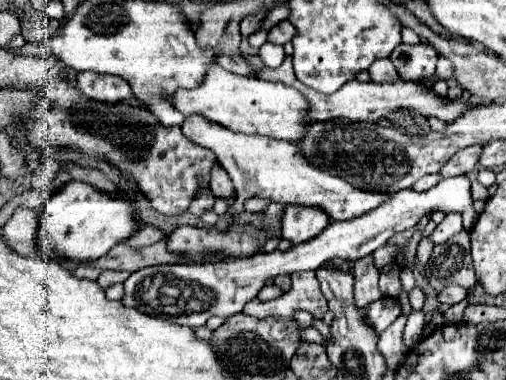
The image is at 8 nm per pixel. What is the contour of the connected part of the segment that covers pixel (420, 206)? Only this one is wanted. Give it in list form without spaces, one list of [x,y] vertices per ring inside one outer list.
[[[468,174],[444,178],[440,184],[430,188],[428,192],[414,192],[402,190],[394,194],[386,204],[374,208],[372,212],[346,220],[346,222],[330,222],[316,238],[292,246],[286,252],[274,250],[270,254],[254,254],[250,258],[238,260],[224,260],[214,264],[162,264],[162,266],[148,266],[128,276],[124,282],[126,294],[122,302],[130,308],[136,308],[142,314],[168,320],[172,324],[182,324],[188,328],[200,328],[212,316],[230,318],[240,314],[244,306],[254,300],[270,276],[280,274],[294,274],[304,270],[316,270],[328,264],[334,258],[340,258],[348,264],[360,260],[362,256],[372,254],[376,248],[384,246],[396,232],[414,228],[418,220],[422,220],[430,212],[444,212],[444,214],[462,214],[464,230],[470,232],[478,214],[472,208],[472,190]]]

